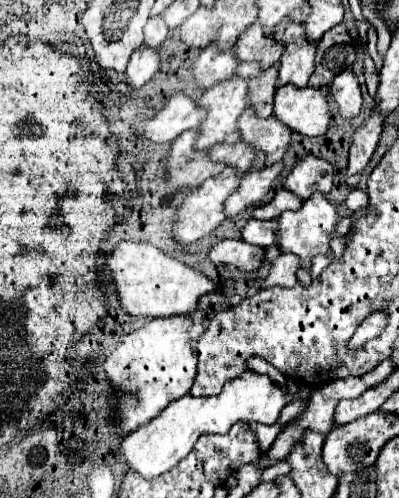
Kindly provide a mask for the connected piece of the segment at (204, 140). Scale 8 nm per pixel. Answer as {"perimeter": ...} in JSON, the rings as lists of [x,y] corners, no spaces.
{"perimeter":[[[232,77],[206,89],[198,99],[198,105],[208,107],[202,133],[196,141],[196,149],[210,149],[216,143],[240,141],[240,129],[236,125],[242,111],[248,107],[246,79]]]}

